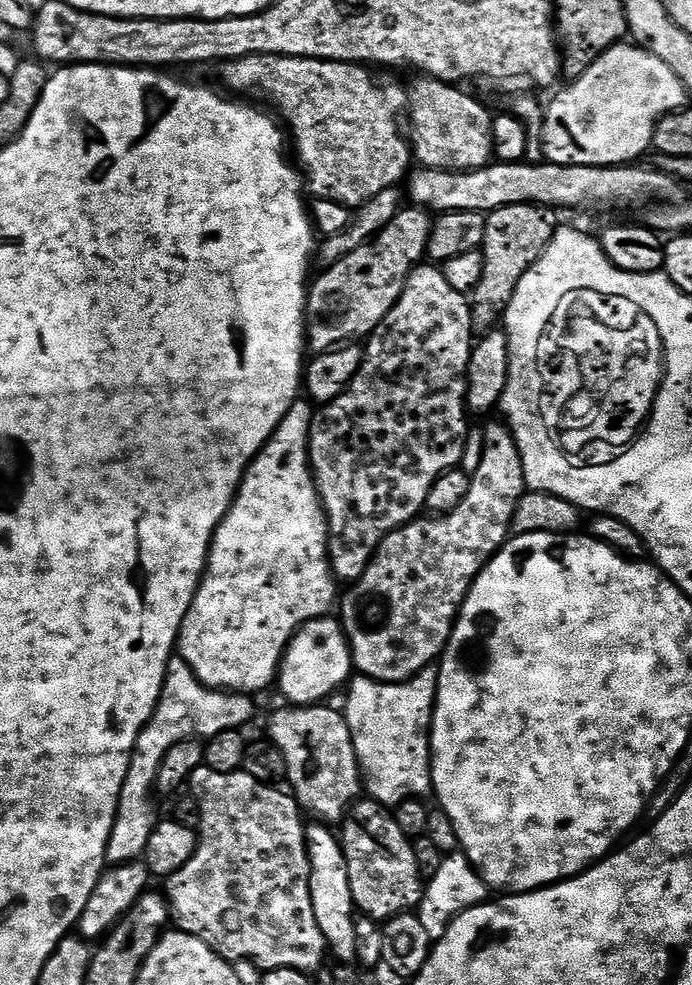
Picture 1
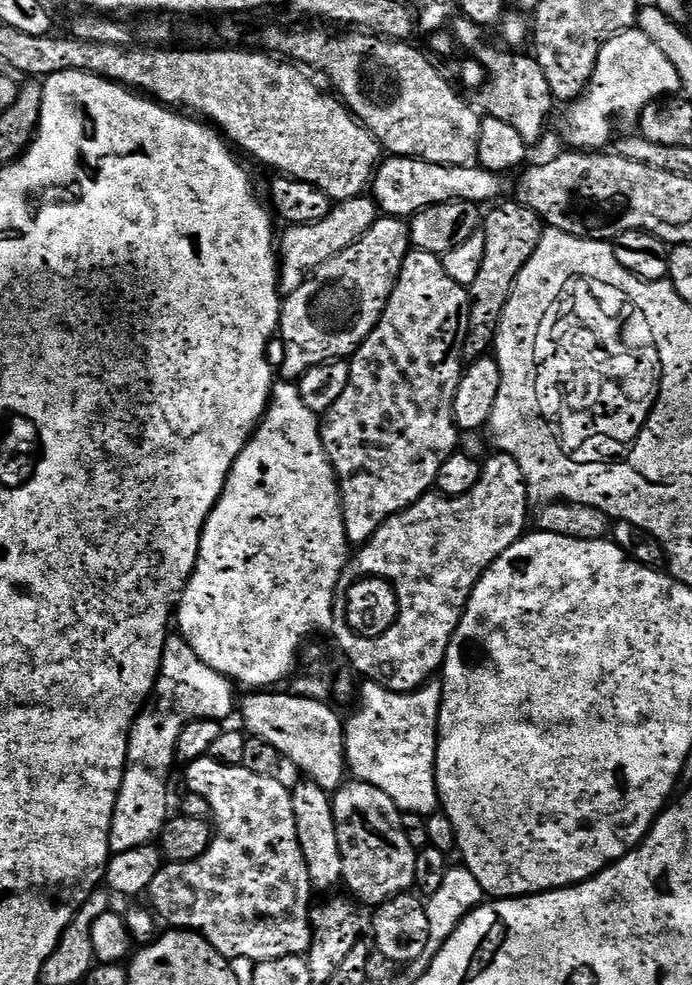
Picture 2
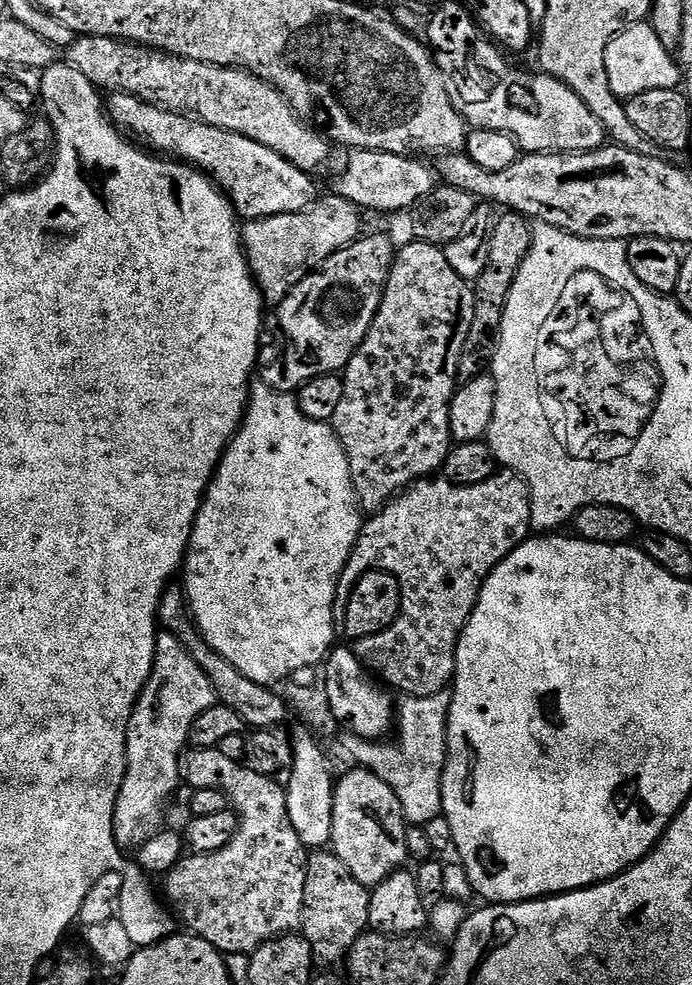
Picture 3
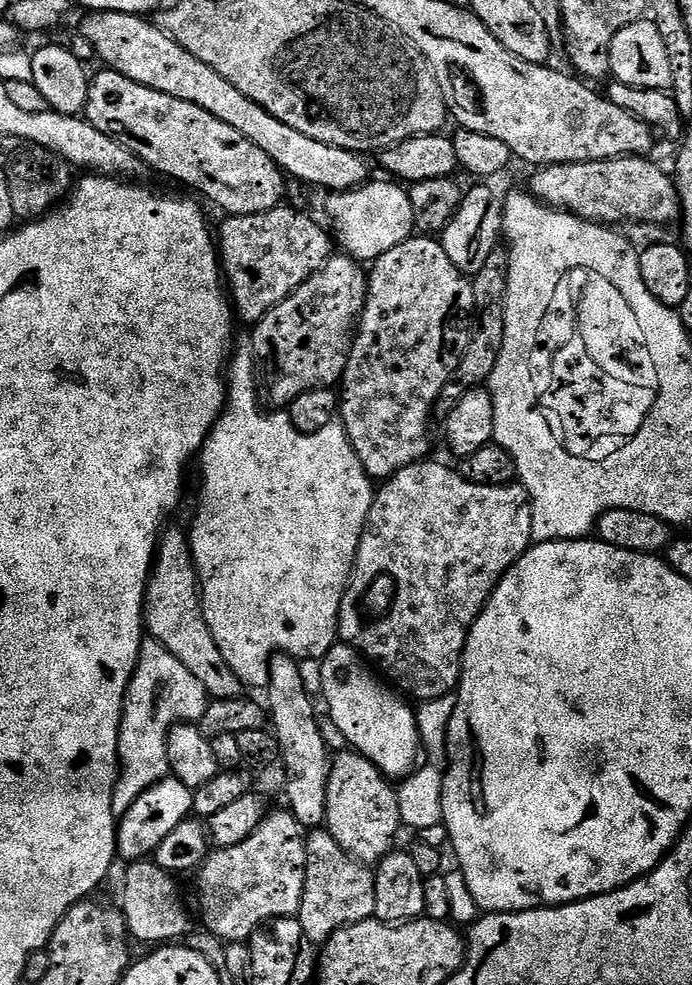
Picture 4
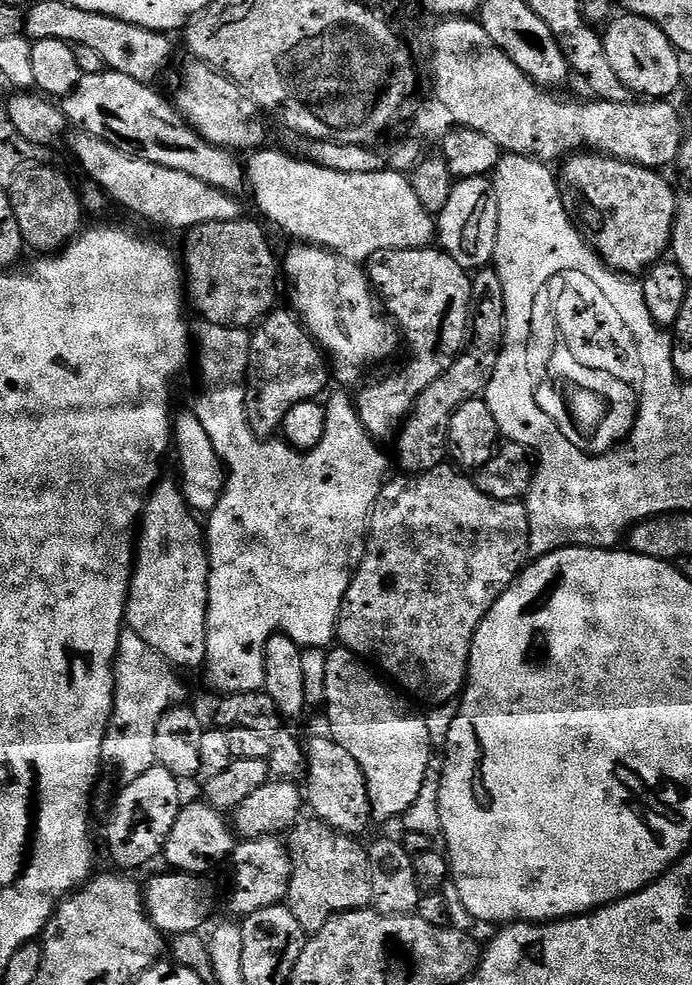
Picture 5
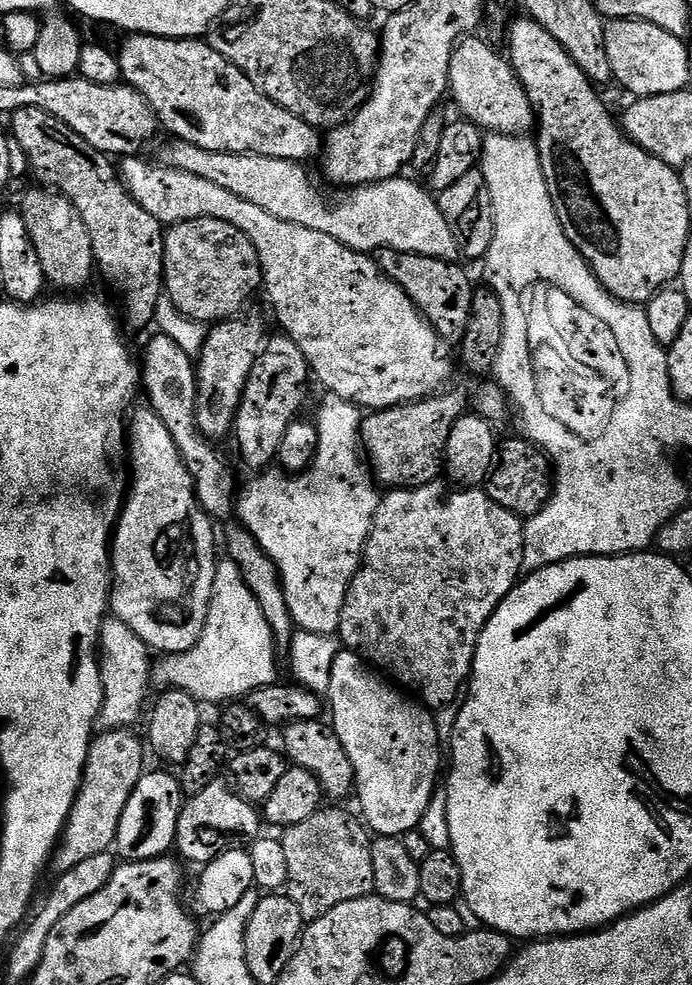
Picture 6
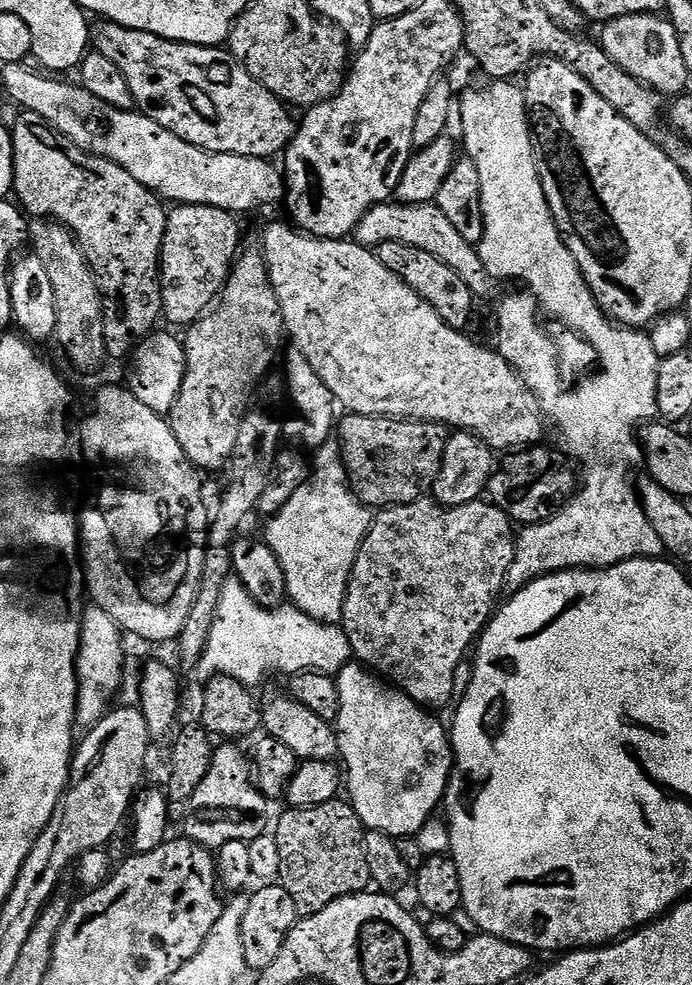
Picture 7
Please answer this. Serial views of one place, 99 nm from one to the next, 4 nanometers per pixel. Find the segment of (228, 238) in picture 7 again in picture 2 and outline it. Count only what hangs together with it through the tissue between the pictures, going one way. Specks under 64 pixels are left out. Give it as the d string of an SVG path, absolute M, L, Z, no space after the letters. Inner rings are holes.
M365 194L339 201L330 210L330 214L326 214L326 218L322 218L322 222L285 227L285 232L283 229L278 240L281 297L287 298L290 294L294 294L294 290L298 290L298 286L302 286L302 282L306 282L308 277L318 271L323 264L330 262L330 258L342 254L342 250L354 246L354 242L358 242L358 238L362 238L362 234L366 234L366 230L370 230L370 226L374 226L377 218L376 201L371 195Z

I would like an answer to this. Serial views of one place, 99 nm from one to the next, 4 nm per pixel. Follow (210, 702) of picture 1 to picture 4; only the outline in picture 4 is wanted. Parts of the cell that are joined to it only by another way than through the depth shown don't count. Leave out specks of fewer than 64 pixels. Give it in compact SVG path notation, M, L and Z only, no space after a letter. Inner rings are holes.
M151 638L145 639L140 645L140 663L128 684L127 699L124 715L120 717L120 775L116 777L116 789L112 795L112 813L118 818L130 810L144 791L150 790L169 775L168 750L176 725L199 722L210 703L206 686L202 686L202 682L198 682L198 678L194 678L194 674L182 666L180 659L166 650L166 646Z

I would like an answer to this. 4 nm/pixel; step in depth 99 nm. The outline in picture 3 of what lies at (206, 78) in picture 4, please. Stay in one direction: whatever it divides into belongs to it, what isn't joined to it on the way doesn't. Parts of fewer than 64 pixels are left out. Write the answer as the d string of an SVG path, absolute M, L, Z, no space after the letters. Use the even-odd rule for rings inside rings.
M356 150L344 164L340 177L336 180L335 195L346 198L361 210L369 208L372 212L404 212L407 213L426 194L437 187L438 178L431 167L422 164L421 159L411 155L390 154L389 152L365 152Z

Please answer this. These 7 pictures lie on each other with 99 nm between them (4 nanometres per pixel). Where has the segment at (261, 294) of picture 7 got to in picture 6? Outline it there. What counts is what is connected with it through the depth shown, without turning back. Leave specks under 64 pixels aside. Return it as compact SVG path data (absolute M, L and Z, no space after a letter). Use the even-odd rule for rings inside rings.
M245 315L220 323L207 333L204 348L201 350L196 374L196 424L201 434L207 438L224 436L233 431L236 411L240 408L240 399L248 381L254 362L264 351L266 335L264 324L254 317Z

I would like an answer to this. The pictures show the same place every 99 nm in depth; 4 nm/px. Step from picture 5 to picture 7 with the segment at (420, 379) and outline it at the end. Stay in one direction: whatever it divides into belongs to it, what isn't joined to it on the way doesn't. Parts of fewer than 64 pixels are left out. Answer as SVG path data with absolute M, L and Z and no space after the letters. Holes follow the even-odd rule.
M382 242L377 244L375 249L376 257L398 278L402 278L417 294L421 295L438 312L438 314L457 330L467 329L467 324L472 320L472 300L474 293L446 262L434 258L434 254L426 254L426 250L418 250L409 244L402 242Z

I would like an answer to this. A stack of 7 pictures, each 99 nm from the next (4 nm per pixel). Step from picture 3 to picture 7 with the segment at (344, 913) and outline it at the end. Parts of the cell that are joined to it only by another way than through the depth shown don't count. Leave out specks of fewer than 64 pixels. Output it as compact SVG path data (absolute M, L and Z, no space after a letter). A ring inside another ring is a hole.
M337 798L308 808L288 808L285 813L274 824L281 855L278 880L294 898L301 917L318 914L318 910L330 906L330 902L363 892L372 884L368 855L364 849L366 829L351 803Z

